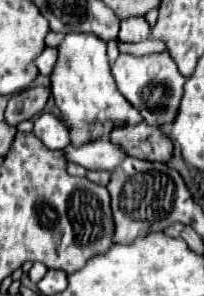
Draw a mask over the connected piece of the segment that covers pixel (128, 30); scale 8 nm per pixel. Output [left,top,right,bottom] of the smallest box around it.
[118,16,150,42]

